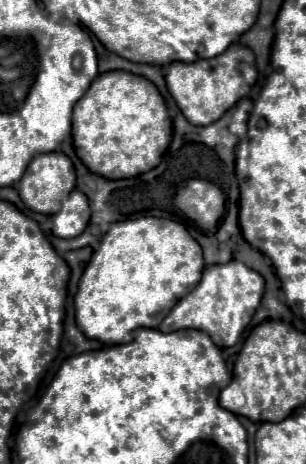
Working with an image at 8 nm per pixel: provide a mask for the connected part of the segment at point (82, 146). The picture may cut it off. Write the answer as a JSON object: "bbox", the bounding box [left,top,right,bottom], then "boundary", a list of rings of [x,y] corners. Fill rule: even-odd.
{"bbox":[74,70,172,180],"boundary":[[[114,70],[98,74],[74,106],[74,148],[80,160],[108,180],[132,178],[156,168],[172,138],[172,122],[158,88],[144,76]]]}

